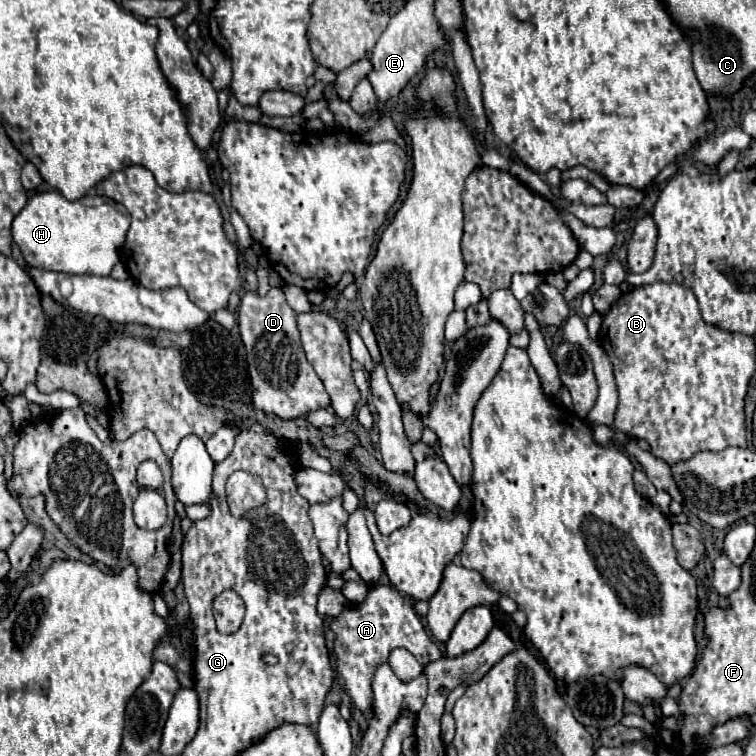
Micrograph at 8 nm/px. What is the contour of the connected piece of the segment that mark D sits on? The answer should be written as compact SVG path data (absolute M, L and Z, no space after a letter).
M271 288L267 296L259 296L257 292L245 292L237 310L237 326L239 326L243 346L247 350L247 364L249 364L255 408L269 414L277 414L279 418L299 418L311 410L329 406L329 394L325 392L323 382L319 380L313 366L307 362L303 354L299 328L297 328L297 312L287 304L281 288Z

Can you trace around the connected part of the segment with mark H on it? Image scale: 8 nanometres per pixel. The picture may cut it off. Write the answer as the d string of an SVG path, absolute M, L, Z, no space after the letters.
M51 190L39 192L27 202L15 216L11 234L21 248L27 266L65 274L109 276L111 268L119 262L129 224L131 216L127 214L127 208L111 198L89 194L69 202L63 194Z

